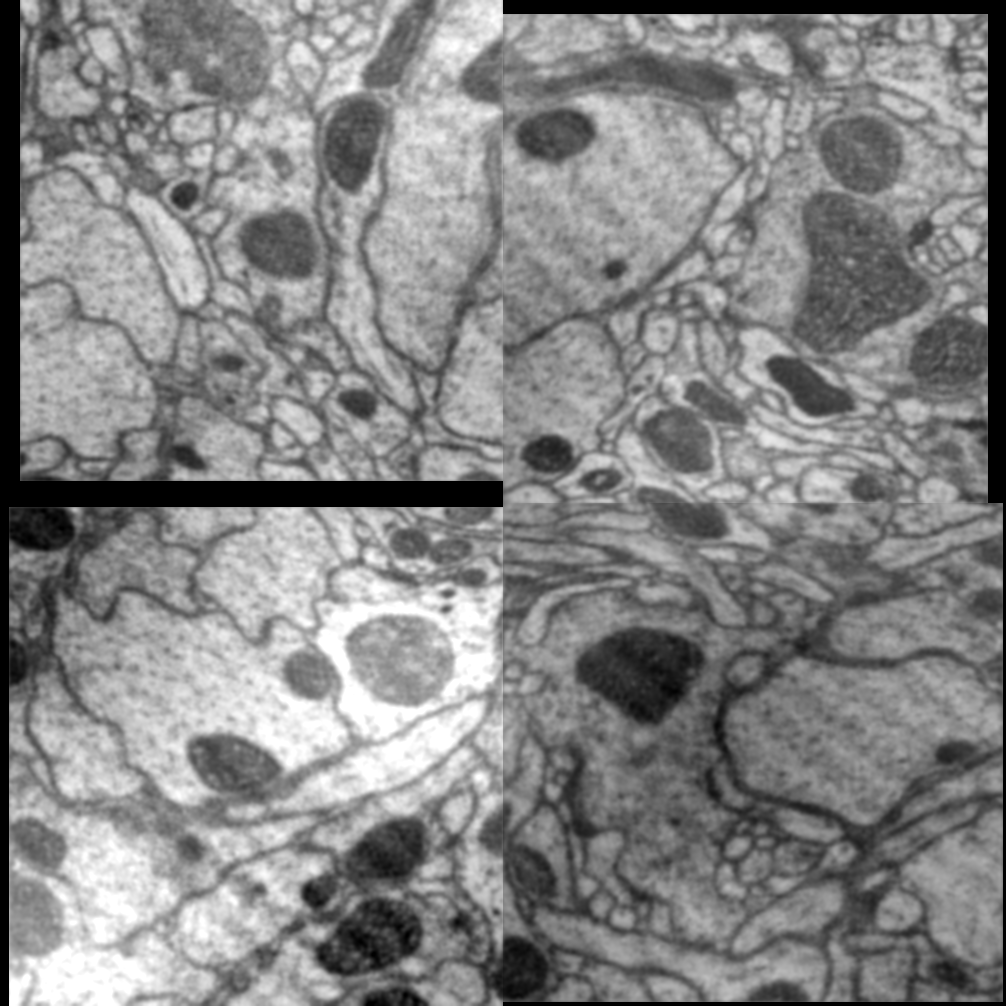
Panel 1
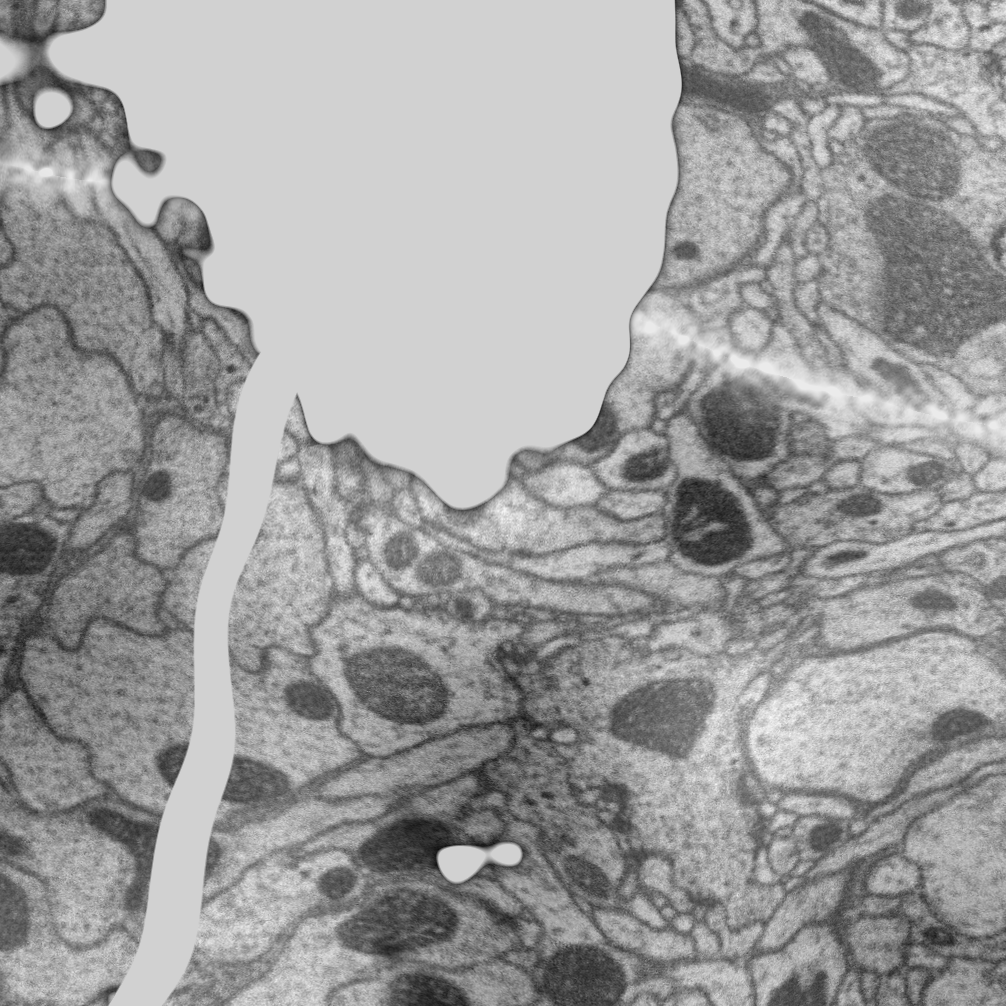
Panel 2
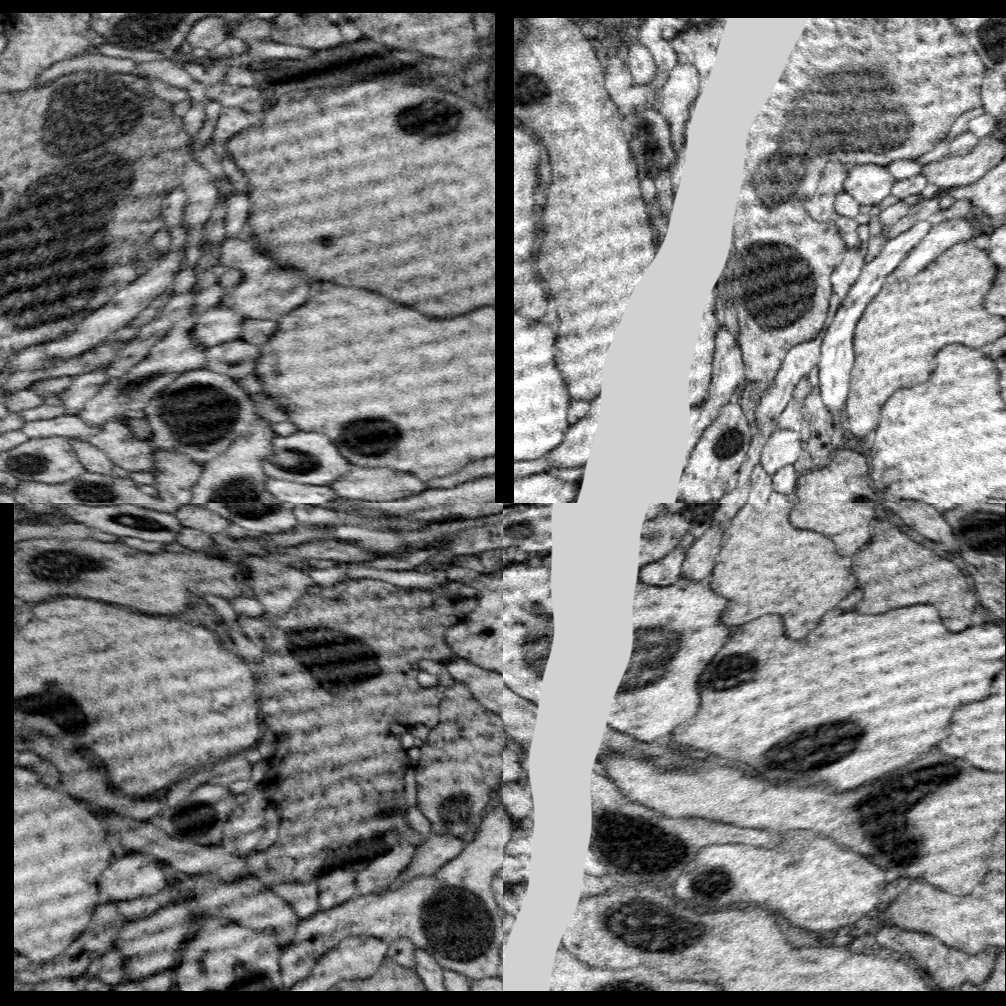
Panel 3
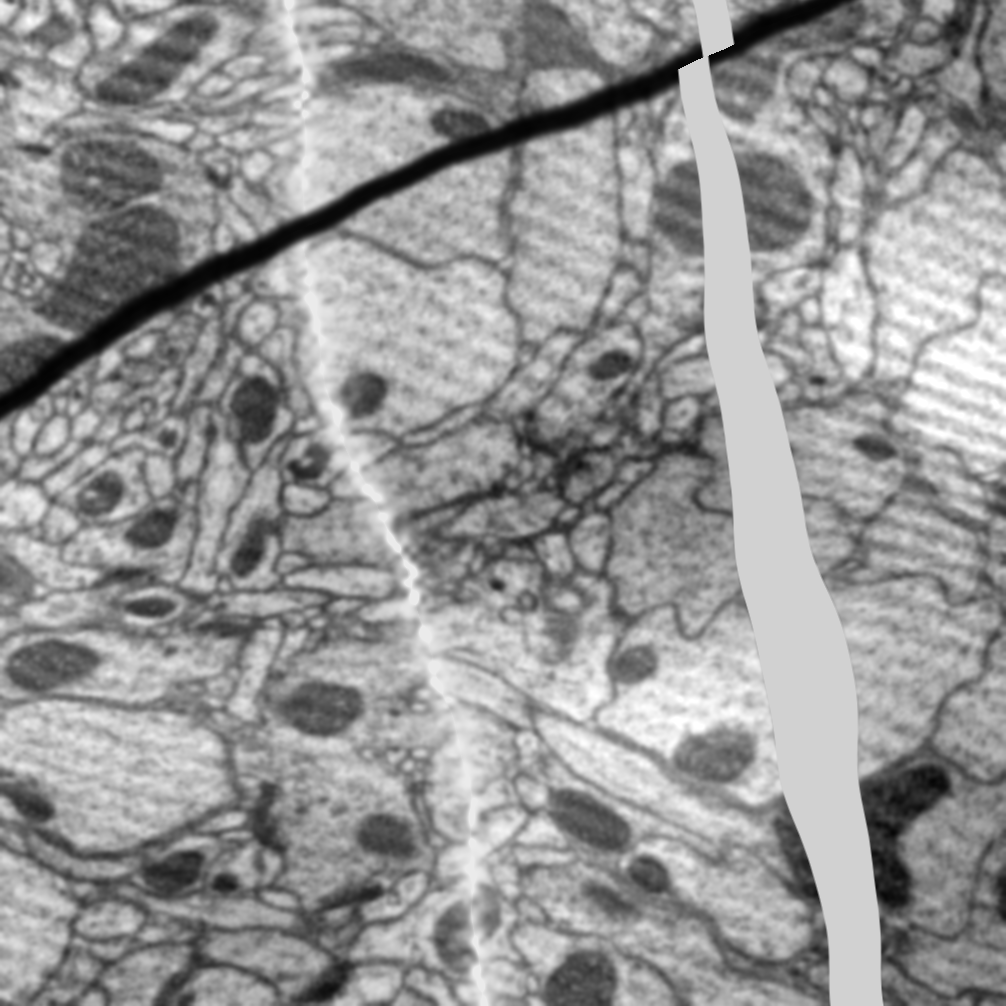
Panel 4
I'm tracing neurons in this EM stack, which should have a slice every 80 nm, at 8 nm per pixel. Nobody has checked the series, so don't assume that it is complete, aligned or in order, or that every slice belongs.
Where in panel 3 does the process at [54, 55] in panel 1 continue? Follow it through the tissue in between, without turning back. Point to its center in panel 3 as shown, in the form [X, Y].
[949, 173]

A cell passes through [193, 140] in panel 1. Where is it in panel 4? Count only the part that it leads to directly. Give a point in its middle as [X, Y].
[848, 81]

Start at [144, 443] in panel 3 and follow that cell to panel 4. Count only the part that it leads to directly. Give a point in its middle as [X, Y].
[191, 462]

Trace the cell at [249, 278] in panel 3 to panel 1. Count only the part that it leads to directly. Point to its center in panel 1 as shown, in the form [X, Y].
[624, 324]

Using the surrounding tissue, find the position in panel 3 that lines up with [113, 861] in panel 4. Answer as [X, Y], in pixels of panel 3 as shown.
[144, 803]

